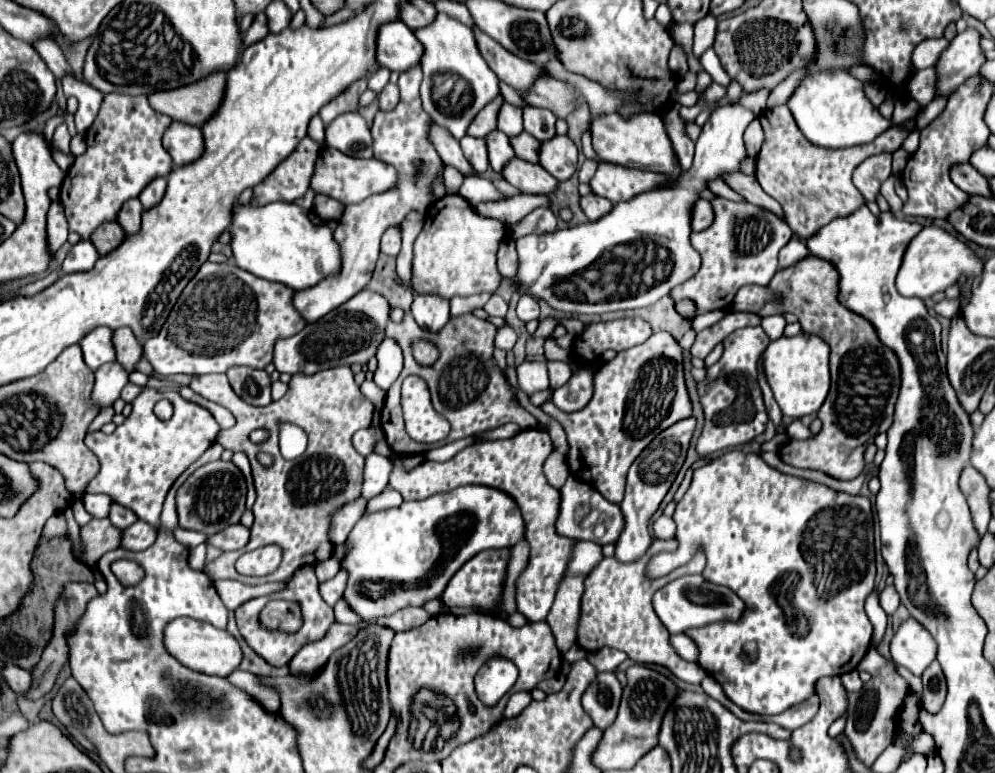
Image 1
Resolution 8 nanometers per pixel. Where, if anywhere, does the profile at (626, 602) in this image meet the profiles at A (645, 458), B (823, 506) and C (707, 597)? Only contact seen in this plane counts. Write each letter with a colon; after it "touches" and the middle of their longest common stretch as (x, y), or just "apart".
A: touches (635, 560)
B: touches (705, 557)
C: touches (658, 589)

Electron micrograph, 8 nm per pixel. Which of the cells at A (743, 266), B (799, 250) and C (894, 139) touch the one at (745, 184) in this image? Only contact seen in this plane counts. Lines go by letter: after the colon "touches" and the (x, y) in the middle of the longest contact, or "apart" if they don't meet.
A: touches (762, 206)
B: apart
C: touches (769, 195)

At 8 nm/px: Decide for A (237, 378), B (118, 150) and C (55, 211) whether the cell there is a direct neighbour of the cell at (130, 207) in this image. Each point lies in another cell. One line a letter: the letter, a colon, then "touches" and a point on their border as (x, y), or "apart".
A: apart
B: touches (122, 205)
C: apart

